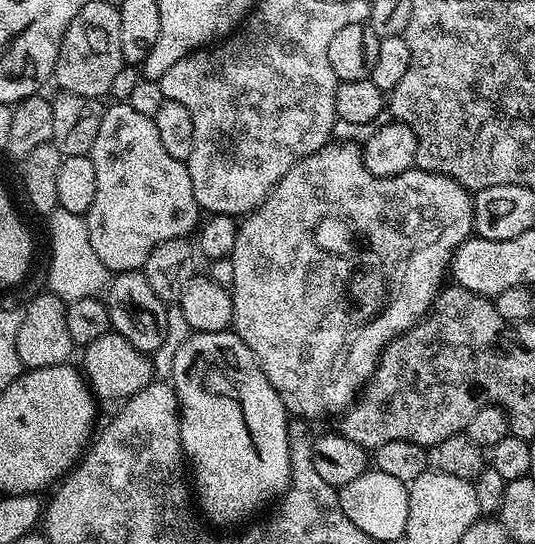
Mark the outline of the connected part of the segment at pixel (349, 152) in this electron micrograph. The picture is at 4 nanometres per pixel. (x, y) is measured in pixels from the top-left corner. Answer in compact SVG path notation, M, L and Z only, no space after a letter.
M332 141L326 146L322 146L317 152L305 156L285 176L279 183L271 189L269 195L259 209L251 211L242 219L237 244L233 244L233 252L229 259L232 274L229 281L231 299L233 300L233 323L234 333L239 335L239 339L255 354L255 359L259 361L259 367L265 372L269 384L281 396L285 408L292 415L303 420L311 418L323 418L326 414L342 415L343 411L359 397L360 390L366 386L367 381L373 376L375 365L379 363L379 358L383 355L384 349L377 348L377 338L371 338L369 332L363 332L361 338L355 344L355 352L361 350L361 354L351 356L349 360L349 374L341 374L341 378L335 380L333 384L333 368L345 368L345 338L355 336L361 328L373 326L373 328L383 328L383 338L387 343L394 338L411 329L416 322L420 321L430 311L436 294L444 285L445 275L448 273L451 258L455 255L455 249L462 242L472 237L475 225L475 203L472 195L460 182L454 182L444 174L434 174L428 170L412 168L401 172L391 178L391 184L397 188L407 188L411 194L425 196L425 204L433 204L433 226L437 224L437 238L429 236L429 246L421 250L421 258L417 258L417 282L409 282L409 286L401 286L397 292L397 298L393 300L391 308L379 318L375 324L373 322L361 322L361 304L389 304L389 292L387 284L379 282L379 296L369 290L367 282L361 290L361 296L355 296L355 288L349 288L339 292L341 280L373 280L373 266L379 266L373 254L375 244L373 238L369 236L367 230L363 230L355 218L359 216L349 216L347 212L335 210L335 214L323 214L323 206L319 200L325 196L319 196L319 192L361 192L363 186L357 186L365 182L367 186L373 186L373 180L378 180L365 168L363 163L363 152L358 141L338 142Z

